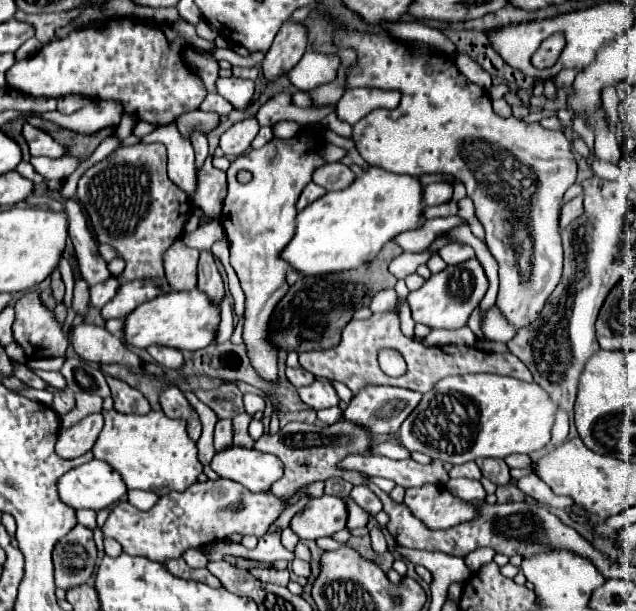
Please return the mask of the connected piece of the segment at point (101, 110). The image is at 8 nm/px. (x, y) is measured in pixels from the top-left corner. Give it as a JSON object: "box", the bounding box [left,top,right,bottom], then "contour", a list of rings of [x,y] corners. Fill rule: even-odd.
{"box":[40,99,122,133],"contour":[[[94,99],[80,111],[72,115],[63,115],[59,111],[50,111],[40,115],[42,119],[48,119],[60,127],[72,129],[76,133],[90,133],[100,127],[110,127],[118,125],[122,117],[122,105],[118,101],[104,101],[104,99]]]}

